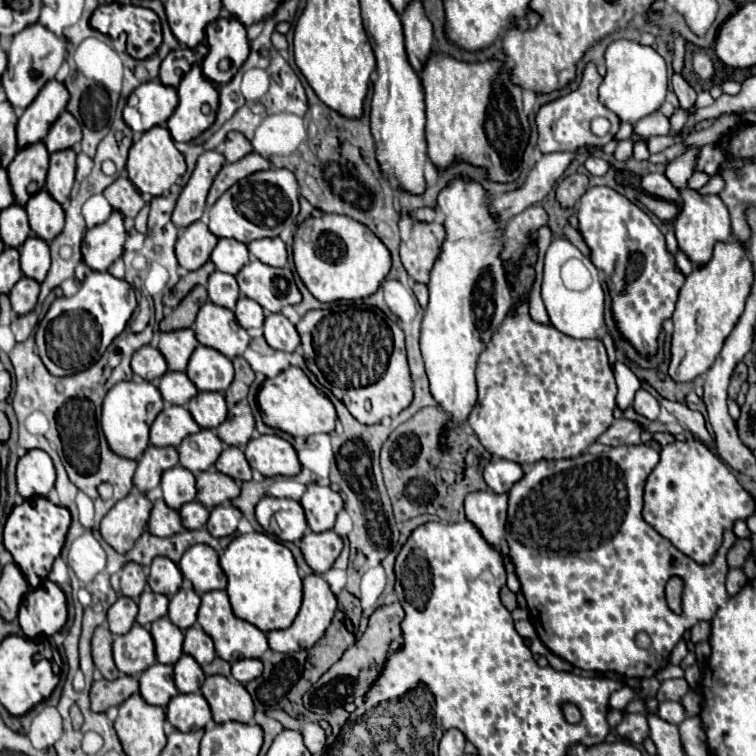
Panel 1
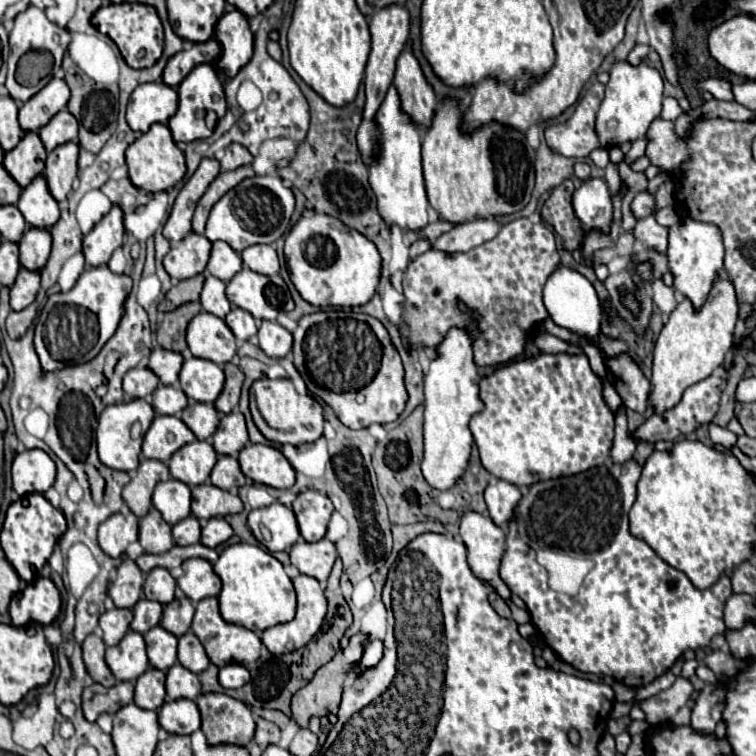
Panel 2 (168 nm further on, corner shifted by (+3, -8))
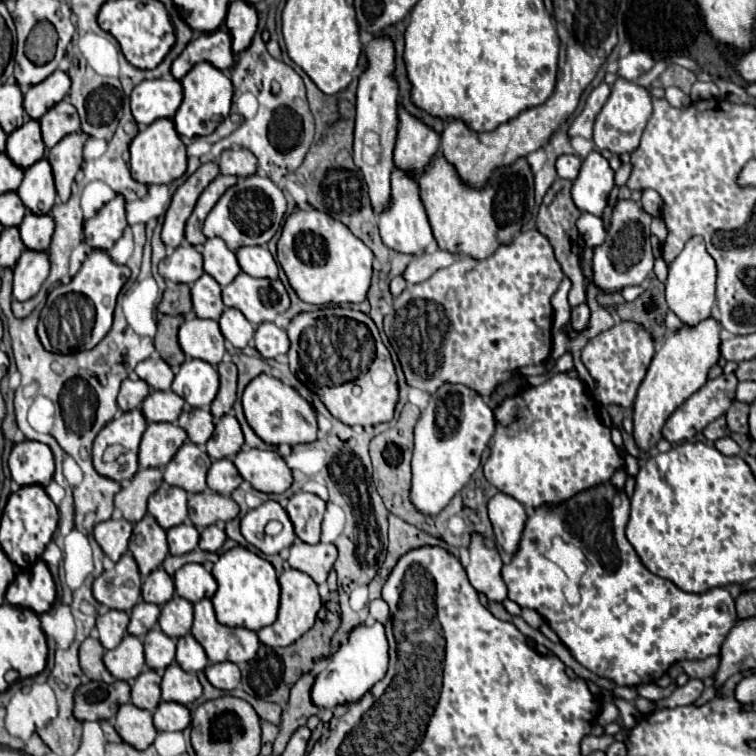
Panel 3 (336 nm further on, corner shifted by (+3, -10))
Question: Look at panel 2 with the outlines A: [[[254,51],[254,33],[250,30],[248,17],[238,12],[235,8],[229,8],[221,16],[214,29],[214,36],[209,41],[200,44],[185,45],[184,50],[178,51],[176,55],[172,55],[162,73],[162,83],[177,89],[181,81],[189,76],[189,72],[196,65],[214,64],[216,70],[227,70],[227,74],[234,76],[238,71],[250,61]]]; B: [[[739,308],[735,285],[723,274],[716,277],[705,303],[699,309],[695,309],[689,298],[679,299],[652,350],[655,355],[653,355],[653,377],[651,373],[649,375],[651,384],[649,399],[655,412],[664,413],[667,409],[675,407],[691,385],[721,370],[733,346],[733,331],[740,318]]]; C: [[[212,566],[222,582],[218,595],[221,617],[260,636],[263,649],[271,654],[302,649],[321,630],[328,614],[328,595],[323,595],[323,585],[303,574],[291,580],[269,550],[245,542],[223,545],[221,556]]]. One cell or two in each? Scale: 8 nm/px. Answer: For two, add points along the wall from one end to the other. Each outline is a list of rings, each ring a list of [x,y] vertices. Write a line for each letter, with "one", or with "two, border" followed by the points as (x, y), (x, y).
A: two, border (213, 37), (219, 46), (219, 52), (214, 59), (214, 63)
B: one
C: two, border (292, 580), (296, 601), (292, 619), (281, 624), (275, 624), (259, 635)

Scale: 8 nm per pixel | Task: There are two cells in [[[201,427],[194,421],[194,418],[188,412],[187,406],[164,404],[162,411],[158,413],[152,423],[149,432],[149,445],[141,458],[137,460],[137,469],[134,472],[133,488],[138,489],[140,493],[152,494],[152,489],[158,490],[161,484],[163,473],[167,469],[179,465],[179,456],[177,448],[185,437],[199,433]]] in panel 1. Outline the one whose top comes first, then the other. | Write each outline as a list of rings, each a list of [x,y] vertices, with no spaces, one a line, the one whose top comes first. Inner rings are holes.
[[[164,404],[150,427],[149,444],[178,448],[185,437],[200,430],[201,427],[194,421],[187,406]]]
[[[149,444],[147,449],[137,460],[137,469],[134,472],[133,488],[138,489],[140,493],[152,494],[152,489],[158,490],[161,484],[163,473],[167,469],[179,465],[179,456],[177,448],[156,447]]]

